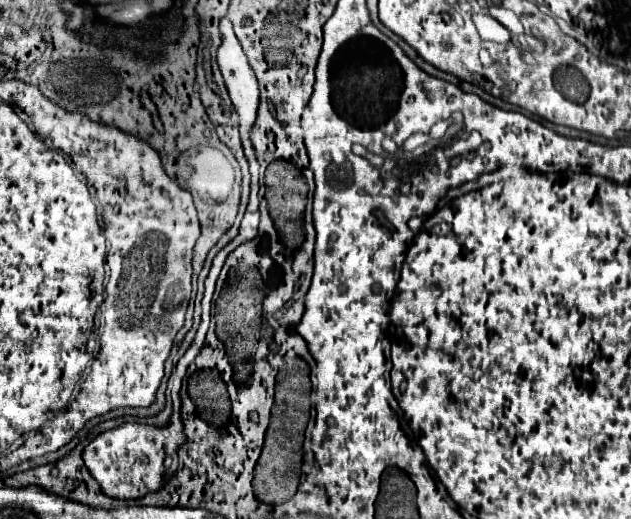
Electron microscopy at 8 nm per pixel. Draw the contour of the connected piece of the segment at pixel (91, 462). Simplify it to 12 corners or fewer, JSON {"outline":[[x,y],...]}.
{"outline":[[179,411],[165,425],[97,435],[84,464],[103,493],[137,499],[177,471]]}

